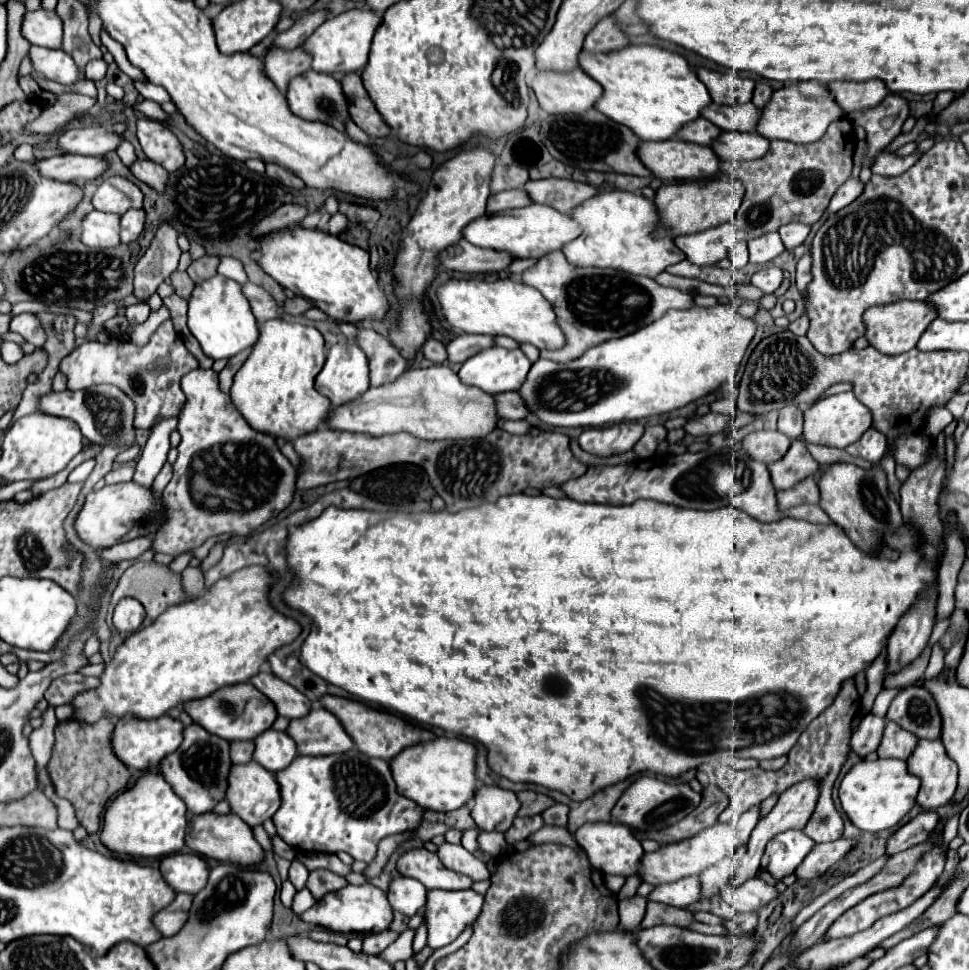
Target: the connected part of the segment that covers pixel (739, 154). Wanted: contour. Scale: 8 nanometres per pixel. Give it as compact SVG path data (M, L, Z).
M723 132L713 144L715 154L721 160L759 160L769 150L769 140L757 132Z

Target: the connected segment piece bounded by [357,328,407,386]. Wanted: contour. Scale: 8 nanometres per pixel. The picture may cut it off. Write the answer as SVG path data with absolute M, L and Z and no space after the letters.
M359 328L357 342L369 360L371 386L391 382L407 370L407 360L399 354L399 350L373 328Z

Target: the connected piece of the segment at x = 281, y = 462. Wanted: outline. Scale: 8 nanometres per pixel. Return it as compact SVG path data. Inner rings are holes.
M195 368L181 378L181 388L187 394L187 398L193 400L187 400L185 408L179 414L179 456L173 464L173 478L163 490L163 498L167 500L169 522L163 524L159 536L155 536L153 540L155 552L167 552L173 556L197 548L207 538L223 532L237 532L239 536L247 536L263 522L267 522L269 518L277 516L283 508L287 508L295 492L295 466L279 452L279 446L273 436L257 432L247 424L247 420L239 414L235 404L231 404L231 398L219 390L217 372Z

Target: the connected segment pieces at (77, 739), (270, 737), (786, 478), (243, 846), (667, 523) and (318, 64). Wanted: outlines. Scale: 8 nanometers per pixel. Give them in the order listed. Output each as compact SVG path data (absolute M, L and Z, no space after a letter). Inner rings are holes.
M67 720L59 722L55 728L53 758L49 762L55 794L75 806L75 814L89 834L95 834L99 830L105 804L109 802L109 798L121 794L131 778L129 768L113 752L113 730L115 724L111 720L99 720L97 724L79 724L75 720Z
M271 728L271 732L265 732L255 742L255 760L271 772L285 770L297 756L299 756L297 744L287 732Z
M795 440L787 454L781 460L769 464L767 468L775 490L789 490L797 482L815 476L821 470L821 464L809 454L803 440Z
M209 812L207 816L195 816L189 822L187 830L187 846L207 858L227 862L227 864L239 864L239 866L257 866L265 860L265 850L259 846L259 842L253 836L253 830L239 820L239 816L219 816Z
M511 494L511 496L501 496L497 502L483 502L477 508L467 508L461 512L447 512L447 510L439 510L439 512L411 512L411 505L397 508L391 507L387 512L373 512L373 510L363 510L363 508L355 508L355 510L345 510L345 508L337 508L337 506L329 506L321 516L317 516L311 522L305 522L301 526L289 526L289 536L287 536L287 544L285 544L285 552L287 552L287 562L293 570L293 580L291 584L285 588L283 592L283 602L293 608L299 610L303 614L307 614L311 618L311 632L305 638L303 646L301 646L301 654L299 654L299 662L303 666L307 666L313 674L317 674L319 678L323 678L329 684L335 684L343 690L347 690L351 696L369 702L373 706L385 708L389 712L401 714L409 720L421 722L421 724L429 724L429 726L437 726L443 728L447 732L459 734L459 736L467 736L473 738L481 744L487 746L489 752L489 766L513 780L513 782L527 782L527 784L539 784L551 790L559 790L565 792L569 798L573 800L585 800L591 794L595 794L597 790L617 784L621 780L625 780L631 774L637 772L655 772L655 774L665 774L665 776L679 776L691 768L697 768L699 764L707 762L705 756L721 750L721 748L743 748L745 750L745 758L777 758L787 754L795 742L799 740L801 732L809 726L809 722L819 716L829 704L831 700L837 696L841 682L847 678L853 678L857 672L861 672L867 664L871 664L875 660L875 656L881 652L881 648L887 644L887 638L891 634L891 630L895 628L899 616L915 602L917 594L927 590L933 580L935 580L935 564L933 562L925 562L921 560L921 552L917 550L917 540L915 540L915 530L909 526L903 526L897 534L887 534L885 536L885 544L899 550L901 556L897 560L885 560L885 558L877 558L873 554L865 554L861 552L847 536L845 532L831 524L811 524L807 520L797 520L797 518L781 518L777 522L757 522L751 516L743 514L739 508L735 506L725 506L719 510L687 510L687 508L675 508L669 504L659 504L653 500L637 500L635 504L619 505L617 504L597 504L597 503L583 503L571 498L549 498L549 496L527 496L527 494Z
M349 10L343 12L335 18L325 20L301 46L305 52L309 52L313 56L313 64L311 68L315 72L325 72L325 74L333 74L333 72L357 72L359 68L363 68L367 64L367 56L369 56L369 46L371 46L371 38L375 34L375 28L381 24L381 18L375 16L371 10Z

